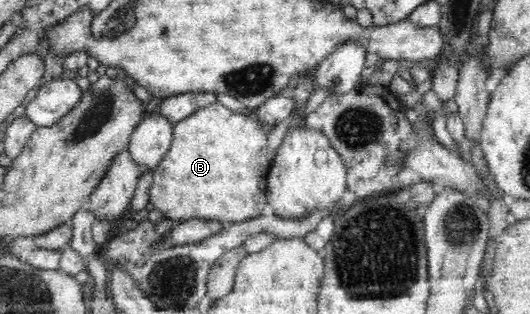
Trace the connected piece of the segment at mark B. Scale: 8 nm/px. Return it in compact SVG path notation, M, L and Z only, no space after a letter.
M216 101L194 114L188 116L184 120L178 122L173 126L172 142L166 156L162 158L162 162L156 166L153 172L153 182L150 190L150 201L154 203L154 209L162 211L166 218L173 219L174 221L188 221L191 219L204 219L204 220L220 220L222 223L242 223L249 219L260 217L262 214L268 212L269 207L266 199L266 189L264 187L264 175L269 166L268 158L268 142L266 141L268 128L265 127L258 118L250 118L246 112L233 111L232 109L224 106L224 104Z

